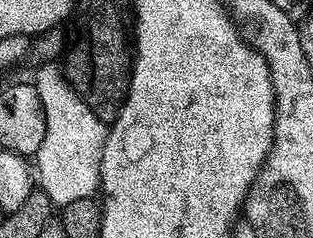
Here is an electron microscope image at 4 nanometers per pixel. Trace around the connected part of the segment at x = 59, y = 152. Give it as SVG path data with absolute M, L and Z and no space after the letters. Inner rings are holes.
M41 66L35 77L39 90L39 98L43 102L43 110L47 118L47 134L43 138L43 146L39 146L35 157L35 176L39 181L40 191L51 198L55 206L64 206L71 202L79 202L79 198L96 197L101 187L101 159L107 135L106 121L101 120L83 102L83 98L69 85L64 71L57 66Z

